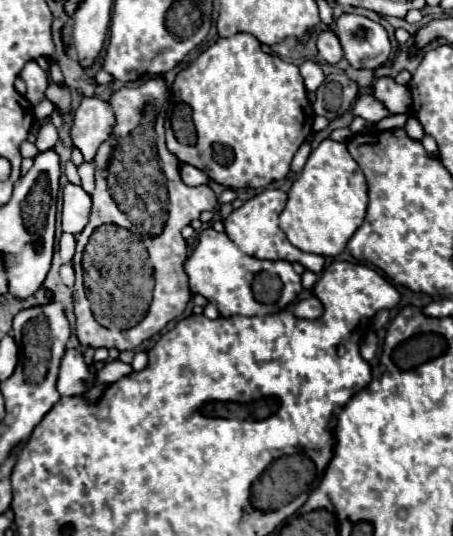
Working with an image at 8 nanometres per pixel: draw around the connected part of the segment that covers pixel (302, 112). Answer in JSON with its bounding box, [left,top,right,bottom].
[165,34,314,188]

